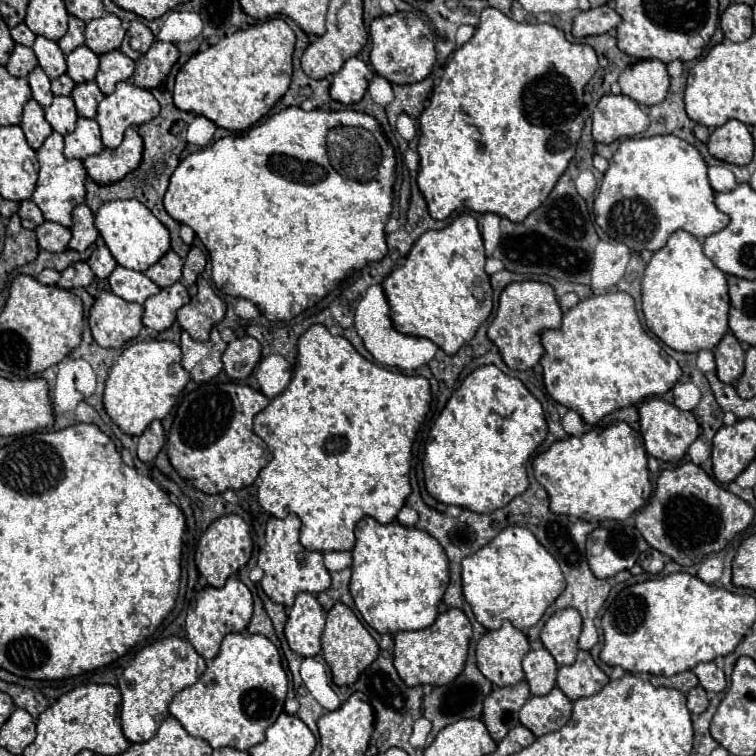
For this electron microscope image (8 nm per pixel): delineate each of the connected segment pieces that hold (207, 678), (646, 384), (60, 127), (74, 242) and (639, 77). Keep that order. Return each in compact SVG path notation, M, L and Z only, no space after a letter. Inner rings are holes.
M229 633L221 643L219 655L211 661L211 665L207 665L199 681L185 687L173 697L169 705L169 713L185 727L189 735L205 739L213 749L235 747L241 751L249 751L253 745L265 739L267 727L271 727L273 721L283 713L287 689L289 689L289 681L281 665L281 655L265 635Z
M605 293L579 301L563 315L563 325L555 331L545 331L543 337L545 355L541 357L545 389L547 393L567 409L577 411L585 423L595 426L609 413L641 403L639 399L667 393L681 377L681 367L669 357L661 345L645 333L639 323L633 297L629 293Z
M53 97L53 103L45 109L45 119L57 133L61 133L61 135L71 133L79 119L73 99L71 97Z
M85 203L77 205L77 209L73 209L73 227L71 227L71 231L73 231L73 237L69 241L69 249L85 251L91 243L95 243L99 231L95 227L93 213Z
M645 59L629 65L619 75L621 91L639 105L657 105L669 91L669 75L659 59Z

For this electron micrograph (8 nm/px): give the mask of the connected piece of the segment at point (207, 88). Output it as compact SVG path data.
M269 19L249 29L225 35L217 45L195 53L175 77L175 105L183 111L209 117L229 131L245 131L261 121L287 93L295 33L283 19Z

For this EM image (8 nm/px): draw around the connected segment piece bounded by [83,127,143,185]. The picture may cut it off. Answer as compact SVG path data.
M129 127L125 131L123 143L117 149L103 149L99 155L87 157L83 165L93 181L97 181L99 185L109 185L137 169L137 165L141 163L141 153L143 139L135 131L135 127Z

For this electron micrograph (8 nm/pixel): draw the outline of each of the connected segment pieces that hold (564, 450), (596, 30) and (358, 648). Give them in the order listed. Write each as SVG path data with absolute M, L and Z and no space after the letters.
M623 421L603 431L593 429L581 437L555 441L547 451L535 457L533 473L535 479L547 489L553 513L575 515L585 521L627 519L647 503L653 489L643 437Z
M601 5L595 9L581 11L573 21L573 35L575 37L591 37L603 35L615 29L621 23L621 15L611 5Z
M337 603L327 613L327 623L323 629L321 645L323 645L323 659L331 667L333 681L339 687L341 685L353 685L357 681L357 677L361 675L361 671L367 669L375 661L375 657L379 655L377 641L363 627L363 623L357 619L357 615L347 605L341 605L341 603Z

